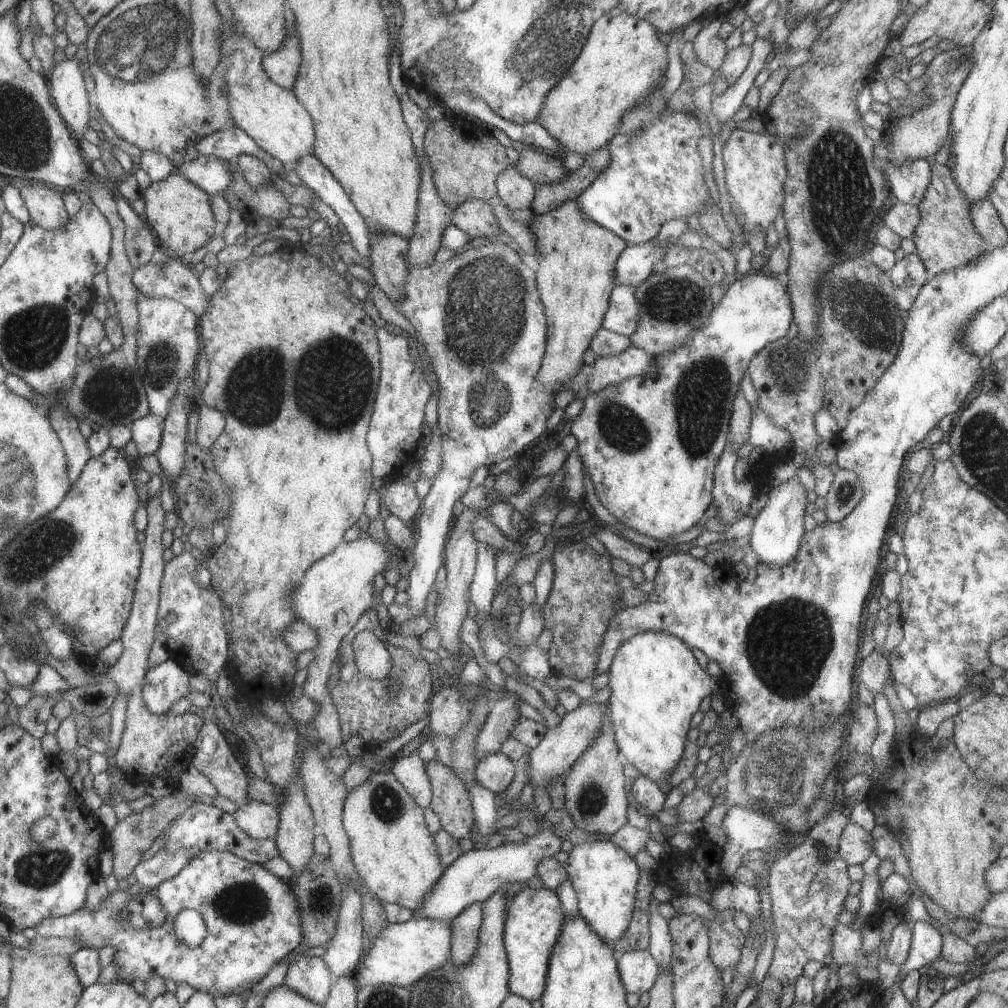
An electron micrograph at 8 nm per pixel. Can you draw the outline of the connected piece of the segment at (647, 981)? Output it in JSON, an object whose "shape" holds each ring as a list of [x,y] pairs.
{"shape":[[[647,949],[623,954],[614,951],[614,959],[621,984],[627,993],[643,994],[657,980],[657,974],[659,974],[657,962]]]}

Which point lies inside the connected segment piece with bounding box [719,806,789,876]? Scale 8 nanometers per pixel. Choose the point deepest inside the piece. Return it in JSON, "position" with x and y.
{"position":[744,829]}

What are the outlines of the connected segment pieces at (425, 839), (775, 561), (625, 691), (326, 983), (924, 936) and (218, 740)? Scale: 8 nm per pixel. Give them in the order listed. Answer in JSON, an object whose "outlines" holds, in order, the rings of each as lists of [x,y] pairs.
{"outlines":[[[[372,771],[363,784],[346,792],[343,798],[342,825],[349,842],[351,862],[365,888],[384,903],[393,903],[410,911],[419,908],[423,904],[423,896],[435,886],[444,868],[439,864],[437,848],[433,836],[427,830],[423,809],[415,804],[391,771]]],[[[792,477],[778,486],[770,488],[767,501],[755,516],[750,530],[748,547],[757,556],[758,562],[765,566],[785,566],[793,562],[801,536],[803,536],[803,516],[807,503],[805,488],[799,484],[797,477]]],[[[643,630],[619,645],[607,673],[610,695],[606,705],[618,751],[623,760],[635,766],[639,775],[653,780],[666,794],[672,788],[667,782],[669,774],[683,756],[685,734],[690,729],[689,720],[697,711],[699,702],[719,690],[719,680],[701,669],[683,640],[659,630]]],[[[298,954],[288,965],[282,984],[295,990],[295,994],[303,994],[307,1000],[322,1005],[333,979],[321,957]]],[[[914,922],[910,924],[911,942],[908,950],[908,957],[905,962],[900,965],[898,976],[903,978],[909,970],[915,970],[931,965],[934,960],[940,958],[941,952],[941,935],[939,930],[933,928],[927,922]]],[[[216,721],[203,722],[199,728],[199,732],[192,742],[190,765],[209,779],[219,796],[224,796],[227,800],[235,802],[236,807],[243,806],[249,801],[249,796],[245,796],[247,794],[247,790],[245,790],[247,788],[247,776],[233,756],[223,734],[219,732]]]]}

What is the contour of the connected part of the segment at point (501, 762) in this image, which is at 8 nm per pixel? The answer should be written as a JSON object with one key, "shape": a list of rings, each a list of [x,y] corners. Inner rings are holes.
{"shape":[[[501,752],[487,754],[476,762],[474,770],[475,780],[483,787],[497,795],[503,793],[513,779],[513,764]]]}

